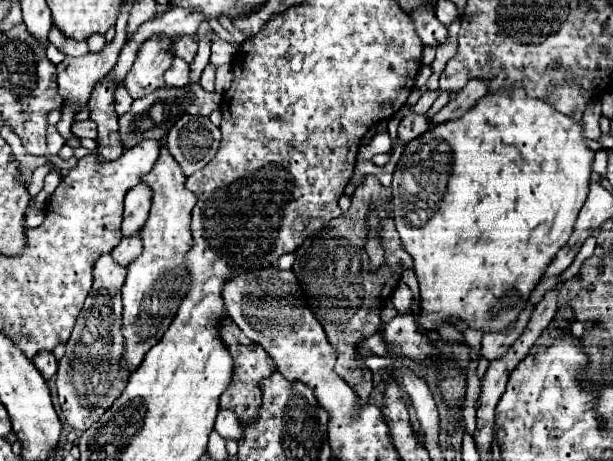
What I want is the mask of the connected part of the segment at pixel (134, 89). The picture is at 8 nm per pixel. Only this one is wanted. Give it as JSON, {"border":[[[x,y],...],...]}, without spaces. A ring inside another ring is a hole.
{"border":[[[150,39],[150,43],[144,43],[138,49],[136,61],[124,77],[124,87],[132,99],[146,97],[154,89],[166,86],[162,75],[172,63],[172,55],[168,51],[170,41],[174,39]]]}

